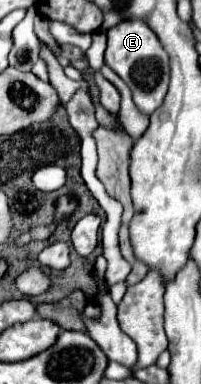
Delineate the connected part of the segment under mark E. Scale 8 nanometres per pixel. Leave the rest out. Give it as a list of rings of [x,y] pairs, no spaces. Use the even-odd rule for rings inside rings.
[[[124,20],[108,30],[108,48],[104,52],[106,66],[110,66],[132,90],[136,108],[150,116],[162,106],[168,88],[168,54],[164,52],[156,34],[142,20]],[[146,62],[146,66],[144,66]],[[144,66],[144,68],[138,68]]]

